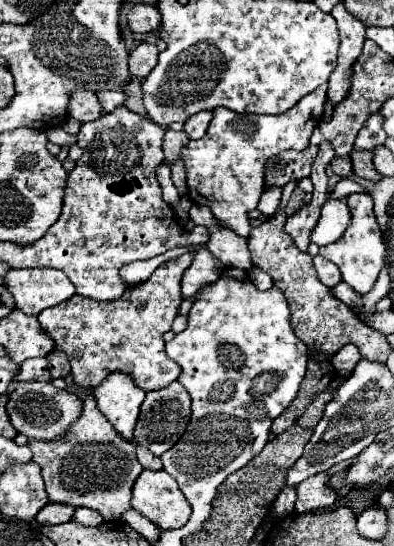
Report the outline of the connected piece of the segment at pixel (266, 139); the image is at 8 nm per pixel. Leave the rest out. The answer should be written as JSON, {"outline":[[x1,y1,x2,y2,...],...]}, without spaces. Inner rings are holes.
{"outline":[[327,86,315,88,309,96,305,96,305,100,301,100,301,104,277,116,245,116,229,112,227,108,215,108,207,136,189,142,181,152,181,160,185,162,187,172,189,198,193,204,209,206,213,216,223,226,231,228,239,236,249,236,249,212,257,208,265,190,267,160,283,150,305,150,309,146,311,132,323,114,325,94]]}

